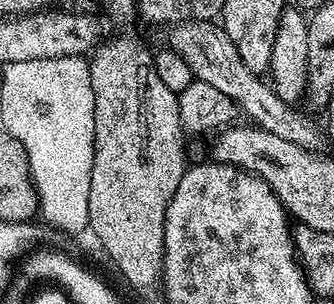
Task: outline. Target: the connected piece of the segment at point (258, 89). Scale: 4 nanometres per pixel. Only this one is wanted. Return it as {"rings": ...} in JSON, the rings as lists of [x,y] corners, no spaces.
{"rings":[[[188,20],[174,25],[170,32],[168,45],[181,54],[196,79],[210,83],[215,90],[222,91],[236,101],[238,109],[244,115],[246,113],[256,127],[287,141],[289,124],[295,124],[297,108],[283,102],[270,83],[263,84],[260,81],[262,79],[244,65],[239,50],[231,42],[231,38],[227,36],[222,26],[210,20]]]}

